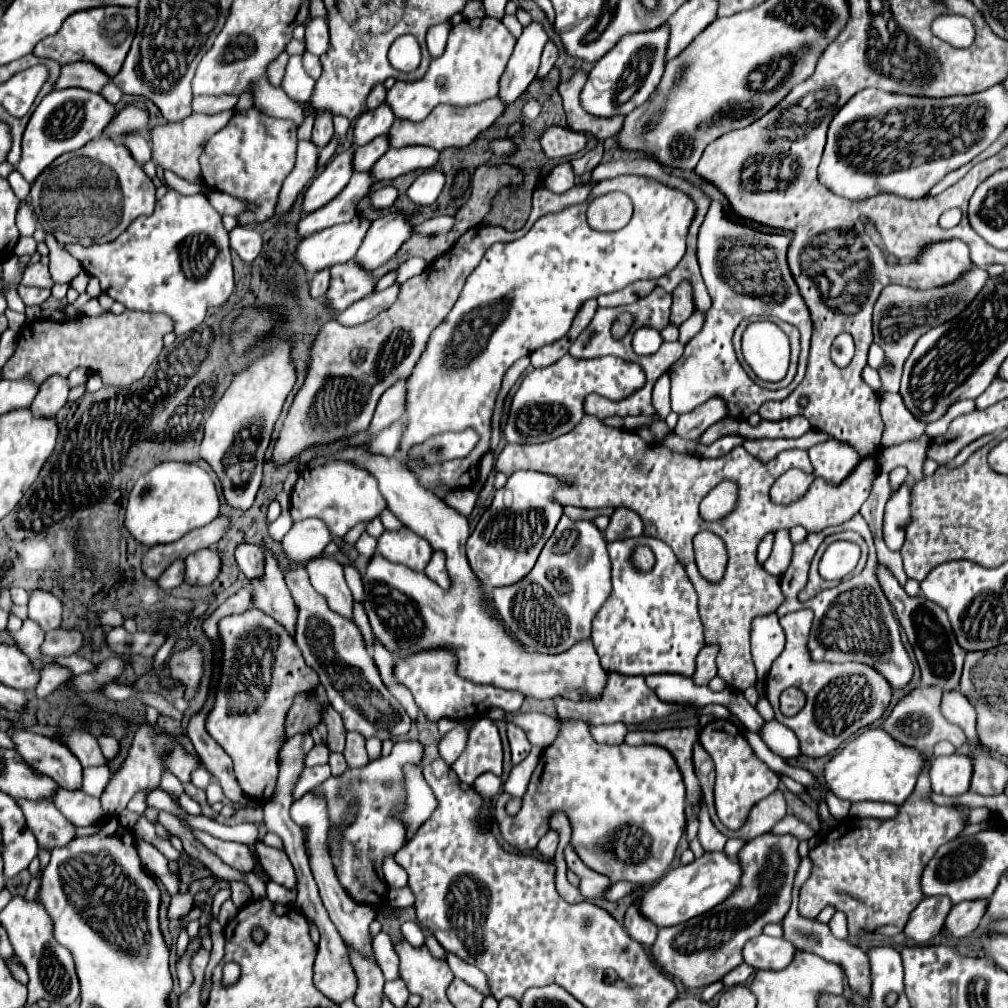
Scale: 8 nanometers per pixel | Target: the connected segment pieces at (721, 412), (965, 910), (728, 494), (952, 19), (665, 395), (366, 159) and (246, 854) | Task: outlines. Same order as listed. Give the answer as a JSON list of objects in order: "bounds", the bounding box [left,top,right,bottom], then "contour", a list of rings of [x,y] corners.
[{"bounds":[673,396,727,440],"contour":[[[713,396],[707,402],[703,402],[701,406],[697,406],[695,410],[681,414],[677,426],[673,428],[673,432],[679,438],[687,438],[687,440],[699,440],[699,436],[715,422],[719,422],[721,418],[727,416],[727,404],[723,398]]]},{"bounds":[943,900,987,938],"contour":[[[983,900],[983,904],[955,904],[947,914],[943,928],[955,938],[965,938],[981,924],[985,908],[987,900]]]},{"bounds":[701,482,735,520],"contour":[[[723,482],[713,488],[701,502],[701,516],[705,520],[719,520],[731,512],[735,504],[735,484]]]},{"bounds":[931,16,975,48],"contour":[[[939,16],[935,18],[931,28],[935,36],[957,48],[971,46],[975,38],[975,28],[965,16]]]},{"bounds":[652,373,671,418],"contour":[[[667,373],[663,374],[655,383],[652,391],[652,404],[661,418],[665,418],[671,412],[670,378]]]},{"bounds":[353,136,389,172],"contour":[[[377,136],[369,146],[355,146],[353,150],[353,172],[367,172],[385,152],[389,150],[387,136]]]},{"bounds":[195,832,255,874],"contour":[[[195,832],[195,836],[211,850],[215,852],[225,864],[229,864],[231,868],[239,870],[241,874],[249,874],[255,866],[255,860],[251,856],[251,850],[245,844],[239,842],[225,842],[219,838],[213,838],[205,832]]]}]

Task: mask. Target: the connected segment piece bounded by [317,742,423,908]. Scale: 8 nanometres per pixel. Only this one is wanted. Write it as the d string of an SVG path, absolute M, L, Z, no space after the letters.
M397 742L389 756L369 762L367 768L347 770L339 778L331 776L317 788L317 792L323 794L329 804L329 832L341 826L339 816L343 816L343 808L347 808L351 800L357 800L359 804L359 816L355 824L343 828L343 840L341 836L329 838L329 850L339 882L357 904L371 904L375 908L383 908L387 904L389 886L383 878L381 864L385 856L395 854L403 844L403 826L399 826L399 820L393 818L393 812L403 810L403 776L399 774L399 768L403 768L407 762L421 764L421 758L423 746L419 742Z

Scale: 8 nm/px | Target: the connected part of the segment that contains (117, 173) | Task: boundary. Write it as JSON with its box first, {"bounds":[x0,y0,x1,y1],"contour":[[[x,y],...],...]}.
{"bounds":[31,136,155,244],"contour":[[[99,136],[85,144],[83,148],[79,148],[77,152],[67,152],[53,160],[31,184],[31,204],[41,228],[53,234],[59,244],[81,244],[87,238],[111,242],[119,234],[123,234],[135,218],[153,212],[155,184],[133,160],[133,156],[123,144],[117,144],[107,136]]]}

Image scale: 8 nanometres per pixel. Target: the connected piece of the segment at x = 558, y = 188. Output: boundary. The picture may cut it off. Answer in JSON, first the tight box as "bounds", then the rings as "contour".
{"bounds":[543,162,575,194],"contour":[[[563,162],[563,164],[557,164],[549,176],[545,178],[543,186],[555,194],[563,194],[567,192],[569,188],[575,186],[575,174],[571,172],[571,164],[569,162]]]}

